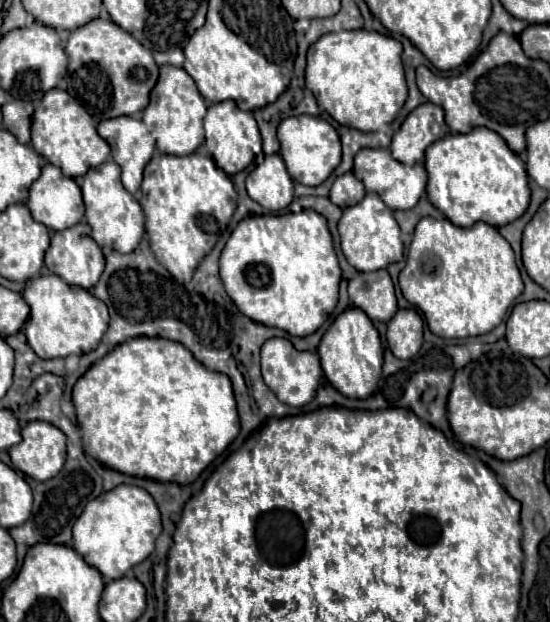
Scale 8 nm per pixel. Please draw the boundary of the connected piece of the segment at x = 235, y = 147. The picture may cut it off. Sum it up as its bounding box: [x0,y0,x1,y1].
[203,100,262,174]

